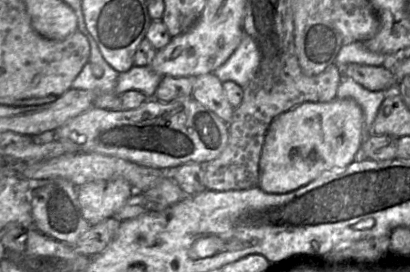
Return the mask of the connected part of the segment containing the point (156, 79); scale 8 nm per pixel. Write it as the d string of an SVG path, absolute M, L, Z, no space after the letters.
M133 65L128 71L120 73L114 92L121 95L130 90L137 90L142 92L148 99L154 98L161 79L162 76L150 67Z

